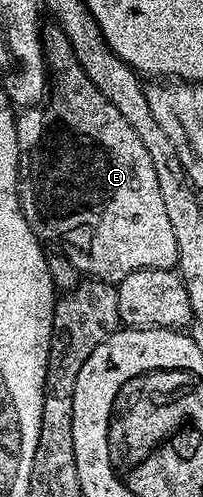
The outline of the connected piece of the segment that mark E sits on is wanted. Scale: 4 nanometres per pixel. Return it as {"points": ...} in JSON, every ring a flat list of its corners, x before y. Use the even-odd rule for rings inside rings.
{"points":[[49,25,41,32,41,48,45,51,45,66,50,72,57,74,57,84,52,84,51,94,40,105,26,107,16,116,17,140,19,141,19,169,17,170,17,196,23,217,27,225,37,234,38,239,48,241,54,239,61,243,60,250,71,261,71,265,80,272,82,276,101,279,104,283,118,284,123,277,135,273,139,269,163,269,172,271,177,266,179,249,175,245,175,233,171,230,171,217,167,217,167,209,163,206,163,197,159,193,159,181,155,177,155,165,151,161,151,153,139,141,139,133,131,129,131,124,103,97,103,93,83,73,83,69,77,64,75,53,71,49,71,41,67,41,67,33,56,25]]}

